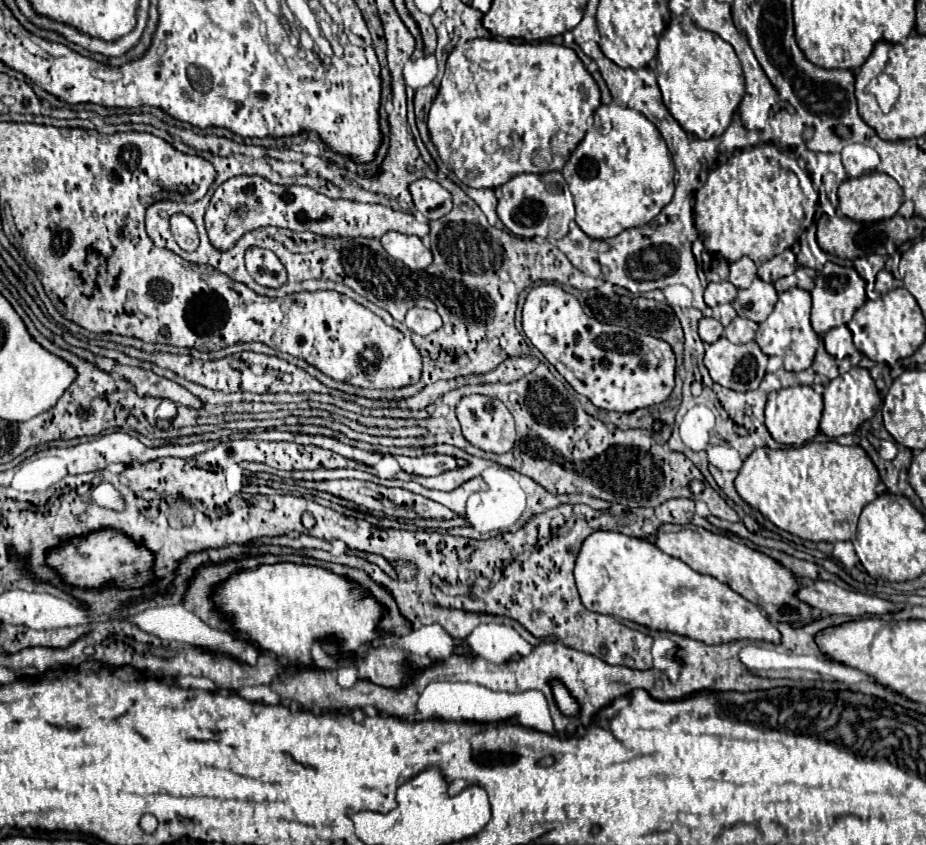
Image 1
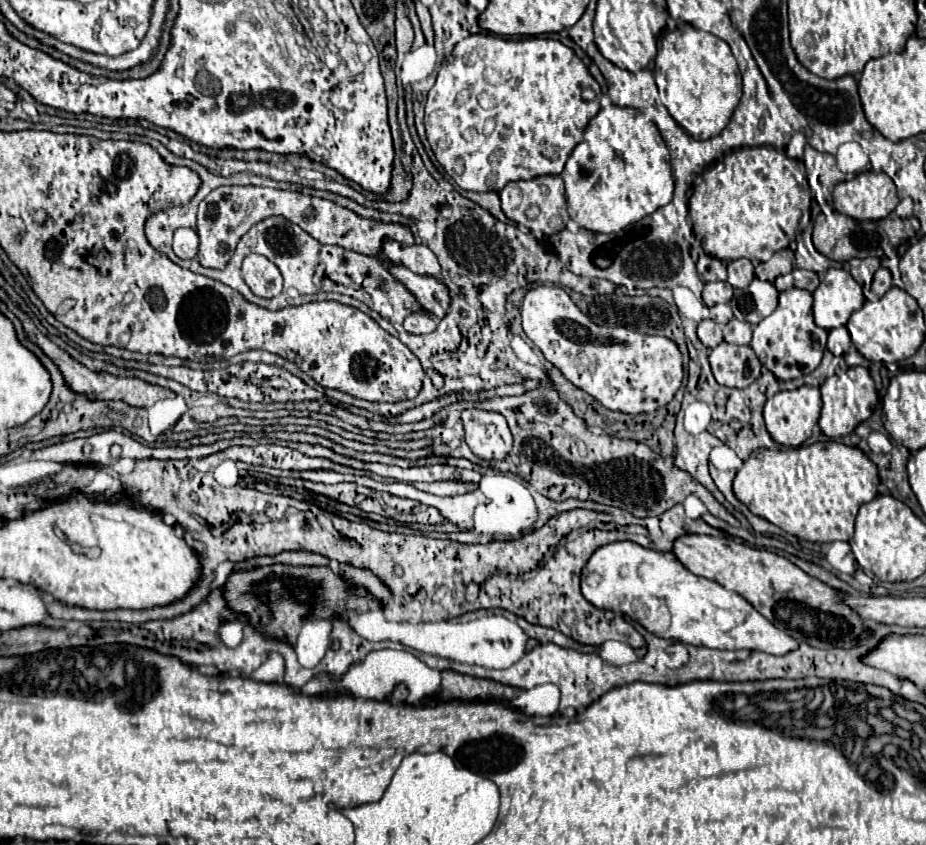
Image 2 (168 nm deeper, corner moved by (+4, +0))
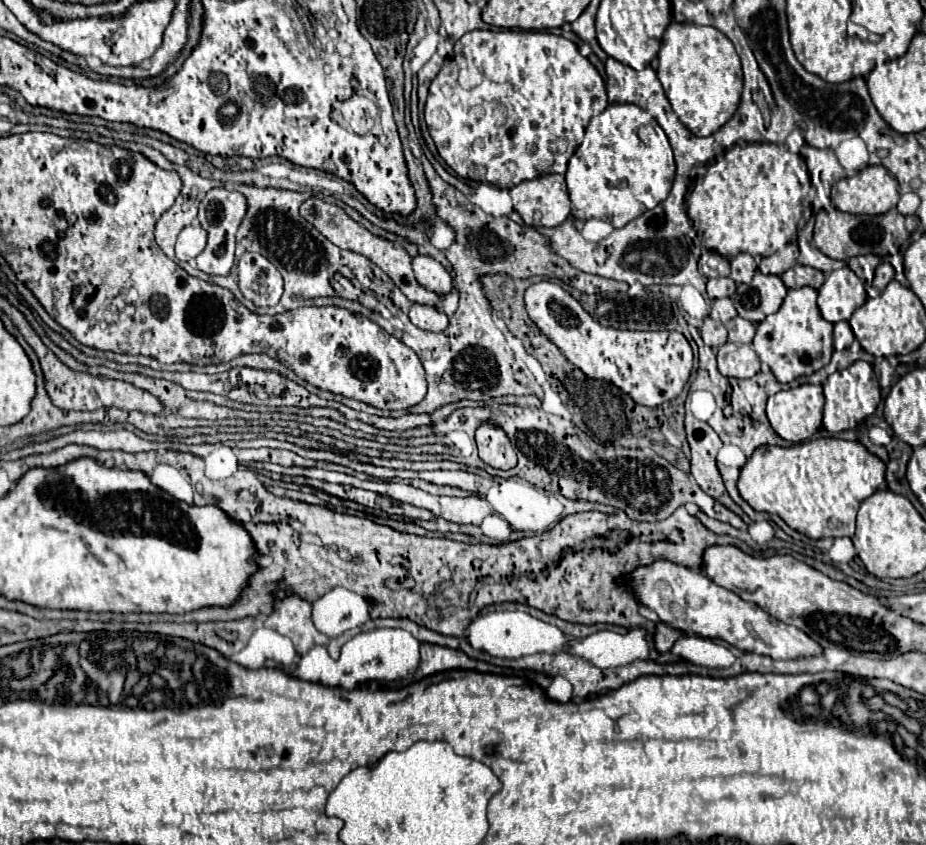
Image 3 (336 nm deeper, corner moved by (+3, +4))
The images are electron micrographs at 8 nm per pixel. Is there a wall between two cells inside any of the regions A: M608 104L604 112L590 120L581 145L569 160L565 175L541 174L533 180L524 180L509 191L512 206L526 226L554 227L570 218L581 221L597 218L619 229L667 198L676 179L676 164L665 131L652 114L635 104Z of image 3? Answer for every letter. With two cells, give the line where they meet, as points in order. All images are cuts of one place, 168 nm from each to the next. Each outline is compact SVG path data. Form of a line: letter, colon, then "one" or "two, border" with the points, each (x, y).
A: two, border (564, 175), (569, 196), (572, 217)

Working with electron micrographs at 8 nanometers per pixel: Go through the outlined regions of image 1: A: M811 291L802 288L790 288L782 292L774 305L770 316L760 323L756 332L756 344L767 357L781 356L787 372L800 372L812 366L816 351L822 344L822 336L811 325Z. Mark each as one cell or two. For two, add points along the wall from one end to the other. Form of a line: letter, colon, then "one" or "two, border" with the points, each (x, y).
A: one

